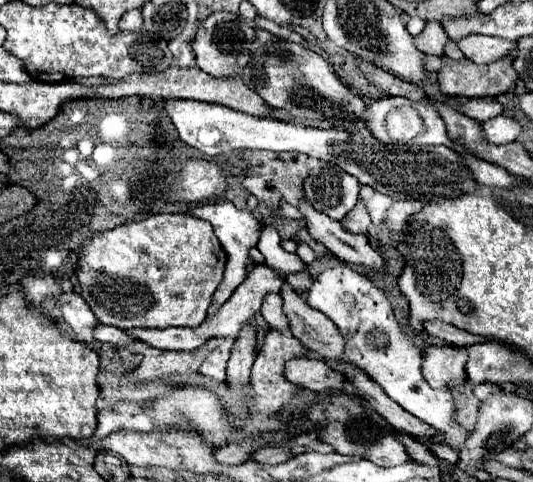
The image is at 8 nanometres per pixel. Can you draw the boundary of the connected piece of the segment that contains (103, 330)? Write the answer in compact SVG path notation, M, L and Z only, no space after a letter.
M99 324L93 332L95 340L99 340L101 344L109 346L109 348L123 348L127 344L133 342L133 338L129 334L125 334L121 328L115 328L115 326L105 326L105 324Z

